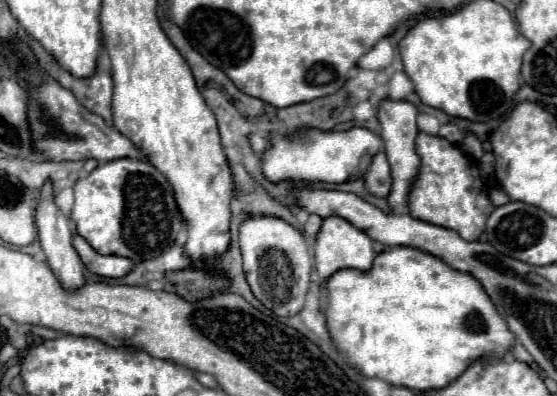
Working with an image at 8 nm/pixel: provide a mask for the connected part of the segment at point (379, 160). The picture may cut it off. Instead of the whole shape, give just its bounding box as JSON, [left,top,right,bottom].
[364,152,392,198]

